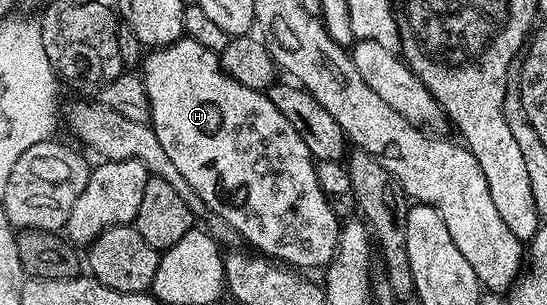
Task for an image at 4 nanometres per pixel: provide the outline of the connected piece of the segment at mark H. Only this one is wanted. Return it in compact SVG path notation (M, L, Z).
M185 37L174 43L169 43L166 47L153 48L143 58L140 74L148 93L148 101L150 102L149 124L154 128L156 141L160 141L160 145L164 145L164 153L168 153L172 165L176 165L176 169L180 169L180 177L184 177L184 181L188 181L188 185L192 185L192 189L200 197L200 201L204 201L207 212L222 218L229 227L233 228L237 236L242 238L243 235L251 243L249 246L257 252L273 257L294 269L306 269L302 267L325 268L326 264L332 261L338 248L340 218L333 211L331 200L326 198L324 190L320 187L315 167L316 160L310 155L308 146L304 145L303 138L292 129L291 122L280 113L279 109L276 109L268 95L256 89L248 89L248 85L240 85L240 81L228 77L222 69L219 52L204 49L204 45L200 45L200 41L192 41Z

